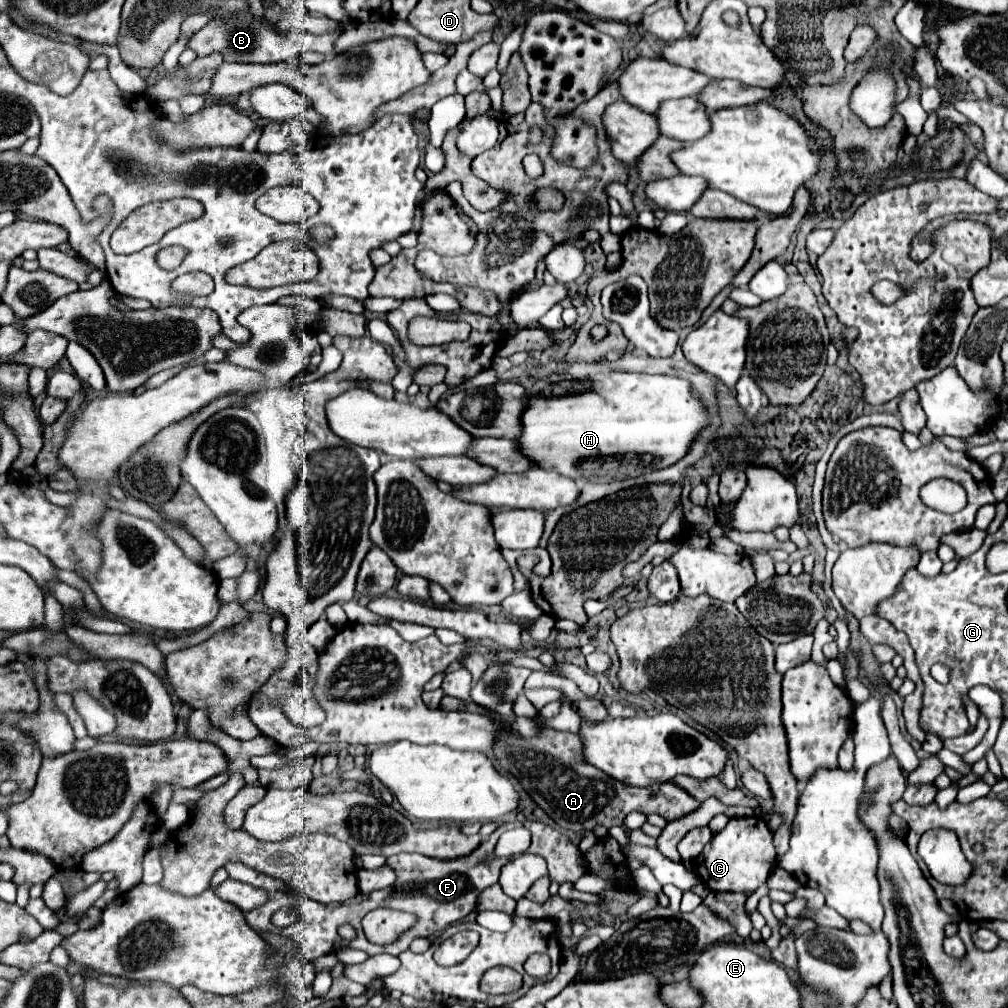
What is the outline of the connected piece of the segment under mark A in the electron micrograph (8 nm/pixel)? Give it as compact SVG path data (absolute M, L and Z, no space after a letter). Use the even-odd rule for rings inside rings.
M547 728L545 736L537 736L537 740L501 740L493 752L503 770L513 774L529 796L565 830L585 832L593 830L597 824L603 824L605 828L619 826L633 810L643 814L657 812L665 820L677 820L701 806L701 802L671 782L633 788L607 776L603 770L585 762L583 744L577 734Z

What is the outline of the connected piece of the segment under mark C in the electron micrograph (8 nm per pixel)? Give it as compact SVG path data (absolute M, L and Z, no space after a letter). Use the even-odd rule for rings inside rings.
M749 816L731 818L723 830L715 832L695 860L695 870L699 880L713 892L753 892L769 878L773 864L773 832L761 816Z

